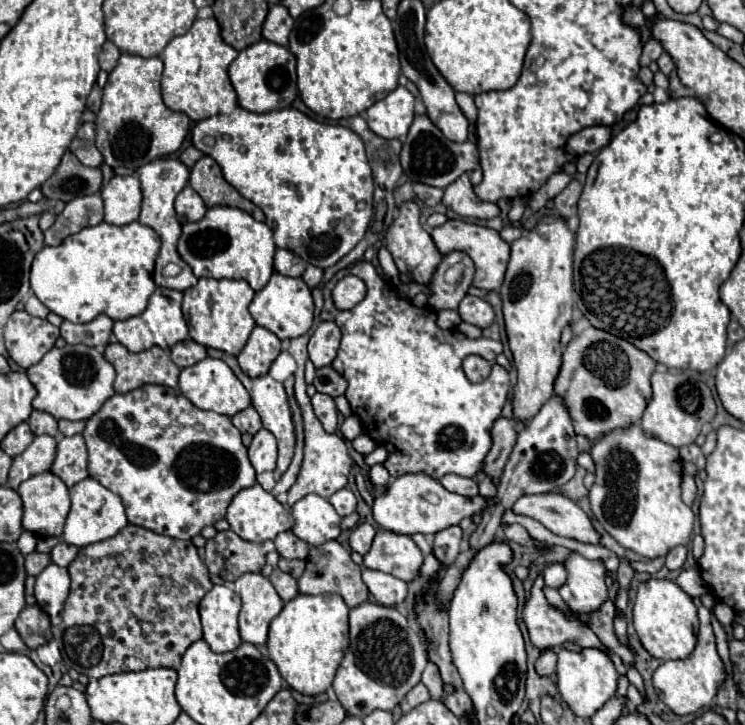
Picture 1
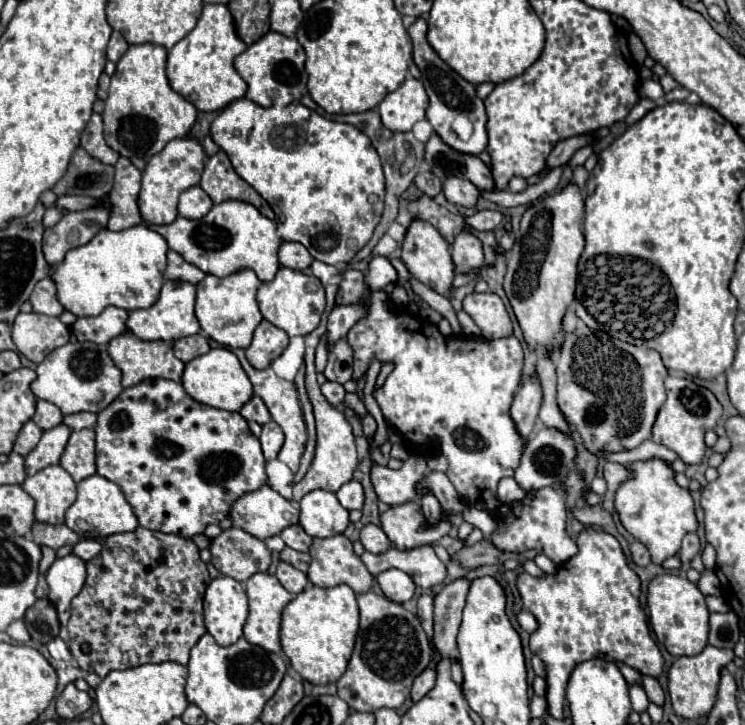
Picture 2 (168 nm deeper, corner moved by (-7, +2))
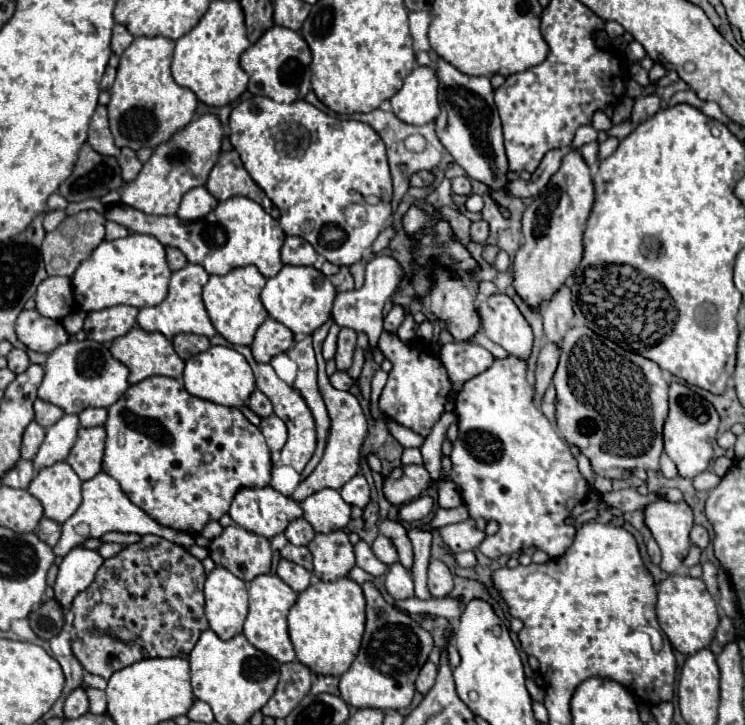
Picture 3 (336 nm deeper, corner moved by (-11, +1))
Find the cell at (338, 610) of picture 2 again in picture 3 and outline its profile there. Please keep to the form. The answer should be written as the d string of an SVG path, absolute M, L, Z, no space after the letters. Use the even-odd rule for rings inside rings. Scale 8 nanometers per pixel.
M342 577L332 583L316 581L298 593L298 601L288 613L288 633L296 659L314 675L344 675L360 649L366 619L364 607L366 601L362 589L350 577Z

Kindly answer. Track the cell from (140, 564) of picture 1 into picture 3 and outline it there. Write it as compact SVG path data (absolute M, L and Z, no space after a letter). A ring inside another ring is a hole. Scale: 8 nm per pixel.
M144 535L138 543L132 543L132 545L126 545L118 555L110 557L104 561L104 565L98 569L96 573L96 579L92 581L92 585L88 589L84 589L72 603L72 611L74 611L74 625L72 625L72 651L74 651L74 657L82 663L82 667L92 673L92 675L100 675L104 679L110 679L112 673L136 663L136 661L142 661L142 659L150 659L150 657L184 657L188 659L190 651L194 649L198 637L208 629L208 621L204 617L204 581L206 581L206 569L202 565L202 561L198 561L194 555L190 555L182 545L178 543L172 543L164 537L158 537L158 535Z

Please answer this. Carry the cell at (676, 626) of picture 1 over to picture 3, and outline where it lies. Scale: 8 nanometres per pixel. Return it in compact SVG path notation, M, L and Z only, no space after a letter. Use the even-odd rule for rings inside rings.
M670 575L668 579L660 581L656 615L660 621L660 629L670 639L672 647L684 655L692 655L708 647L720 621L714 597L706 591L702 579L694 579L690 575Z

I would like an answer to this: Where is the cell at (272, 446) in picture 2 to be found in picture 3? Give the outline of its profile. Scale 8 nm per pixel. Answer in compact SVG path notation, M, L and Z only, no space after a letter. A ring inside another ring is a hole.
M270 415L266 419L262 419L260 423L260 431L266 437L266 443L270 447L270 451L280 451L286 443L286 425L282 419L278 419L276 415Z

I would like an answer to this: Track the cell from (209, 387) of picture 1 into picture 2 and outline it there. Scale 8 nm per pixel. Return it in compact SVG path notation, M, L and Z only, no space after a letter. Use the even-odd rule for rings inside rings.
M216 348L204 356L198 356L196 360L190 360L182 374L182 386L194 400L206 406L214 406L220 410L230 410L230 412L240 410L254 396L252 382L248 380L236 354L228 348Z

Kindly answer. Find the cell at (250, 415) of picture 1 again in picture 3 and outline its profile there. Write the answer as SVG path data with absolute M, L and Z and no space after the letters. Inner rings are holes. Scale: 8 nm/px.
M258 389L250 395L250 399L248 399L248 407L258 415L258 417L270 417L274 411L272 411L272 403L270 403L270 399L264 395L264 393L260 393Z

